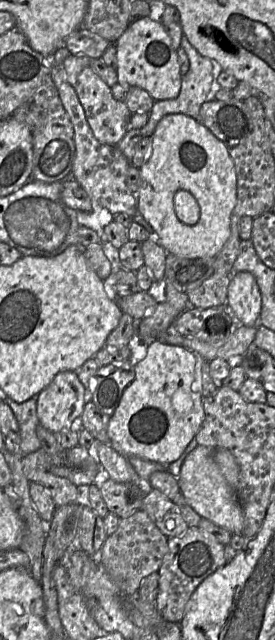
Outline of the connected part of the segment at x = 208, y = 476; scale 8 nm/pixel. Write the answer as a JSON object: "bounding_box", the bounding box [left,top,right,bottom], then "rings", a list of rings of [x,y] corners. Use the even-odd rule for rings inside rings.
{"bounding_box":[177,445,244,534],"rings":[[[199,445],[184,460],[177,479],[186,502],[196,513],[232,534],[241,534],[244,515],[236,494],[238,477],[239,466],[230,451]]]}

